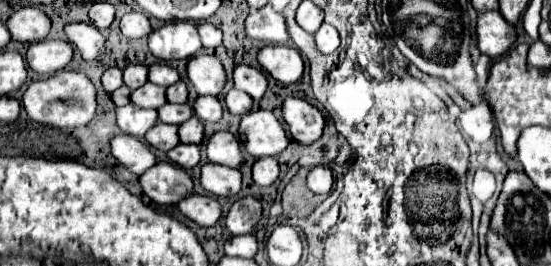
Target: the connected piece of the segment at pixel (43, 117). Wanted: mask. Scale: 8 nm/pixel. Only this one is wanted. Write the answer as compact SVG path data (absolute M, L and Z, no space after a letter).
M58 71L48 79L30 83L22 95L22 107L36 123L50 127L80 127L86 125L96 113L96 89L84 73Z

